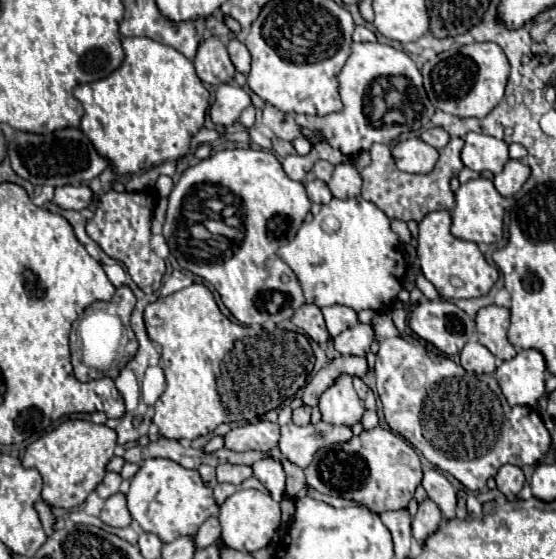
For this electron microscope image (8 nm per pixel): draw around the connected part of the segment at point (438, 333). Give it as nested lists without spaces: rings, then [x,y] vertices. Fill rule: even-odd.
[[[451,301],[417,303],[409,325],[421,339],[433,343],[445,355],[459,355],[475,329],[467,313]]]

